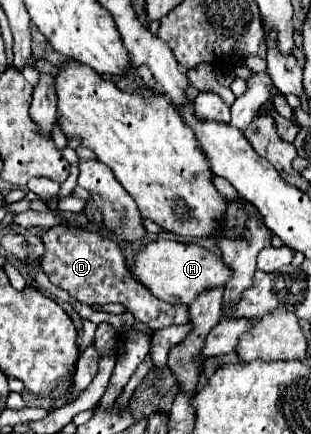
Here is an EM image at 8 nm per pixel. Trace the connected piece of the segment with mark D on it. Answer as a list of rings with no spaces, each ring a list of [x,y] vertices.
[[[58,225],[48,229],[42,235],[44,243],[44,255],[40,257],[42,271],[48,275],[48,279],[70,293],[70,297],[94,305],[94,303],[120,303],[124,305],[136,321],[148,325],[152,331],[164,329],[170,325],[184,325],[188,323],[188,307],[164,303],[156,299],[144,285],[140,285],[126,265],[126,259],[120,251],[120,247],[102,233],[92,233],[84,227],[76,225]]]

